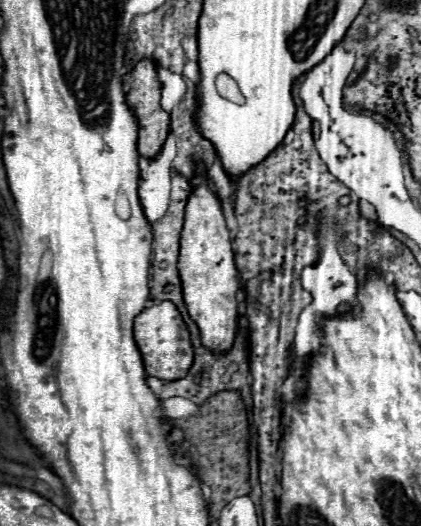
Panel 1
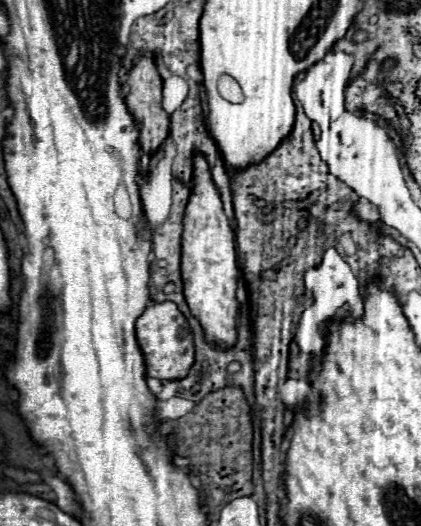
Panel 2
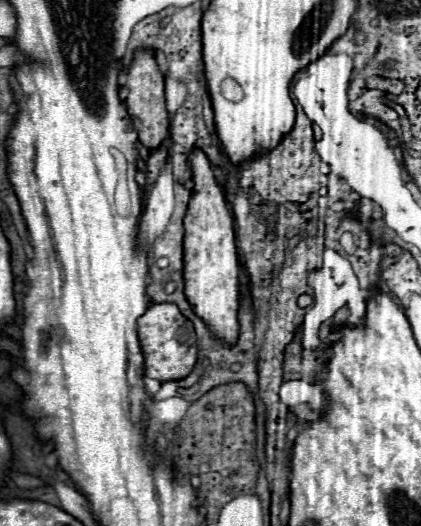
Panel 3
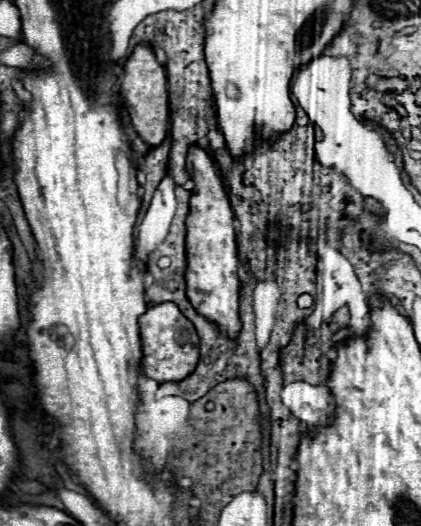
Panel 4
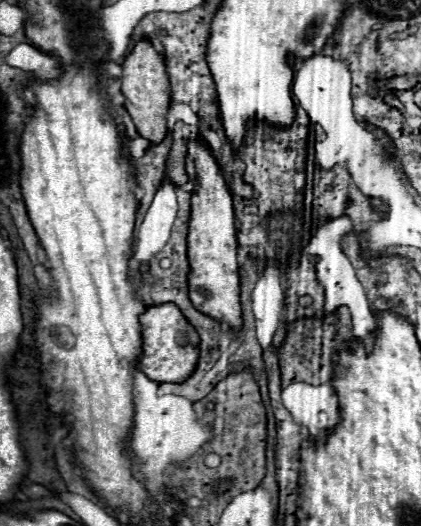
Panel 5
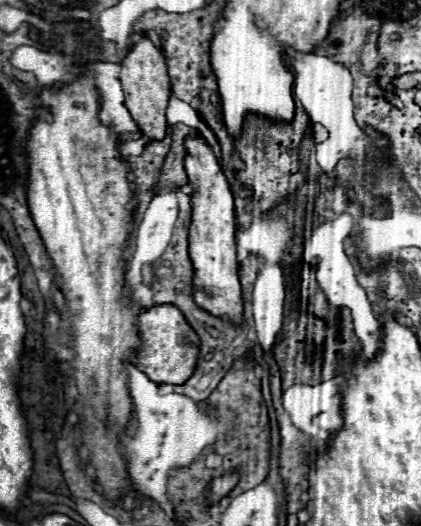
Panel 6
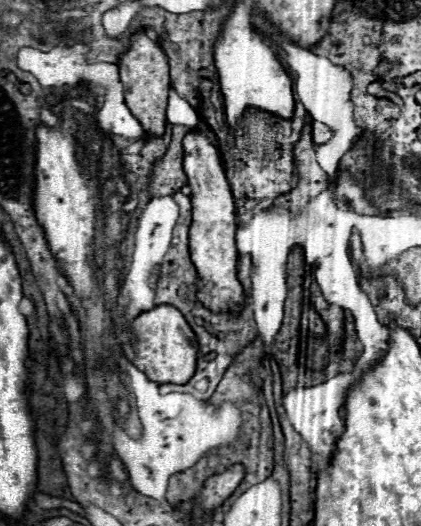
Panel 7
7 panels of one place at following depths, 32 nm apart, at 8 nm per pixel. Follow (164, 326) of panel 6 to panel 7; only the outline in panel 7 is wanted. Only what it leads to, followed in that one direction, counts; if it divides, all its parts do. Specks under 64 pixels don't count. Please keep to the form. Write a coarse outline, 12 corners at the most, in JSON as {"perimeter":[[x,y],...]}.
{"perimeter":[[168,304],[132,324],[132,364],[152,382],[186,384],[198,340]]}

